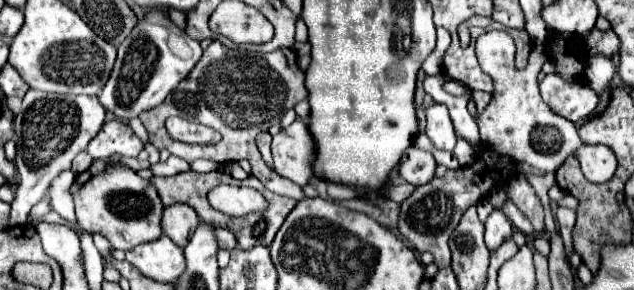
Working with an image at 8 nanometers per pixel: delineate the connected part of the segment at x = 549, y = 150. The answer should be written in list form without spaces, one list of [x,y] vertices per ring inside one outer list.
[[[491,30],[477,38],[475,44],[479,66],[493,78],[493,98],[477,118],[481,142],[491,150],[525,162],[541,172],[555,172],[567,156],[578,158],[580,168],[591,182],[607,182],[615,168],[617,158],[613,150],[602,144],[584,144],[573,122],[557,116],[539,94],[539,72],[547,60],[547,46],[535,46],[523,70],[515,68],[515,44],[507,32]]]

